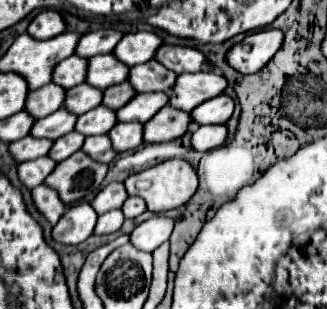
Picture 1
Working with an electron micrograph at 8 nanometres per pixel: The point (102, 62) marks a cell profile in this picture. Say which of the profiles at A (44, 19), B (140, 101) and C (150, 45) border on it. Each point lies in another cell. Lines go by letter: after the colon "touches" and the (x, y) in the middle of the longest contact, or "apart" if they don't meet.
A: apart
B: apart
C: touches (119, 60)

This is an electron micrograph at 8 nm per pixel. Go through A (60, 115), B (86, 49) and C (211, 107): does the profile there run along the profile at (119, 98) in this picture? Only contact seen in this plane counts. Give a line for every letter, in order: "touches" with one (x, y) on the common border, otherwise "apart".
A: apart
B: apart
C: apart

